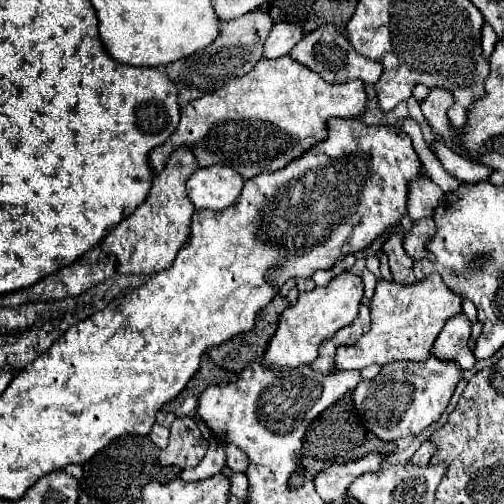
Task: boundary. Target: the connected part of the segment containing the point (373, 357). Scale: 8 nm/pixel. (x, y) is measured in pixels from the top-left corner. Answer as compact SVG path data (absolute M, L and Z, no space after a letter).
M431 273L413 285L389 283L381 279L371 299L371 329L363 335L363 339L359 339L359 343L339 347L335 363L339 369L361 371L373 363L387 365L393 361L427 361L437 335L451 317L459 315L461 303L461 295L451 291L439 273Z

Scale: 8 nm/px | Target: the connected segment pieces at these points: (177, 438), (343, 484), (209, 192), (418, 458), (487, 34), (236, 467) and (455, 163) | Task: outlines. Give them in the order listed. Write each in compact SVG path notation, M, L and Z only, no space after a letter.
M193 417L175 419L171 425L169 445L161 451L161 465L177 465L179 469L193 469L205 457L209 441L197 429Z
M369 453L357 461L351 461L347 465L331 465L327 471L321 471L315 477L315 487L317 493L325 503L335 501L343 497L343 491L359 477L365 473L377 473L387 457L379 453Z
M225 165L197 169L187 179L187 195L195 209L225 209L239 197L241 187L243 177Z
M425 441L425 443L423 443L419 449L417 449L417 453L411 457L411 461L409 461L409 463L413 463L413 465L427 465L433 453L435 453L433 443Z
M483 23L483 27L481 27L481 49L483 49L483 57L489 57L491 49L495 47L495 43L497 43L495 31L489 27L489 23Z
M227 445L225 447L225 453L227 453L227 467L229 469L233 469L233 471L247 471L247 465L249 465L249 459L247 459L247 455L239 449L239 447L235 447L235 445Z
M431 141L429 147L435 149L435 155L439 157L439 161L443 163L443 167L455 175L457 179L461 181L467 181L467 183L477 183L481 179L485 179L491 169L485 167L485 165L477 165L477 163L471 163L467 159L463 159L459 153L455 153L453 149L449 149L445 143L441 141Z

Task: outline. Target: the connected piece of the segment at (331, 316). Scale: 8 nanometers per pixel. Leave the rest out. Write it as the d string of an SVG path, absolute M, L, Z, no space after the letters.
M343 271L341 275L333 277L325 287L315 287L313 291L299 293L297 303L281 315L279 327L271 337L263 361L287 367L309 365L317 359L317 349L325 339L331 339L331 335L335 335L341 327L353 323L353 319L359 315L361 299L363 279L361 275L355 275L351 271Z

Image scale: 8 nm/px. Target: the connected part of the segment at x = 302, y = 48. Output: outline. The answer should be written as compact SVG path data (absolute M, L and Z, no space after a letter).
M321 25L309 35L305 35L293 49L291 49L291 59L297 63L305 65L307 69L323 75L327 83L347 83L353 79L361 79L363 83L375 84L381 77L383 67L363 55L355 55L353 47L347 43L347 37L341 35L335 25Z

